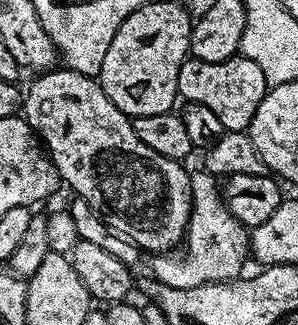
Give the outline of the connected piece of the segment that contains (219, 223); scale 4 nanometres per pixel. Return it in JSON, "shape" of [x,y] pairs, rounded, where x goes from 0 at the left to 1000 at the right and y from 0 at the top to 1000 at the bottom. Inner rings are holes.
{"shape":[[[688,520],[634,535],[641,557],[644,649],[621,723],[614,791],[577,778],[523,778],[500,797],[507,855],[574,886],[661,886],[698,871],[775,868],[815,843],[822,803],[842,769],[836,708],[799,683],[752,625],[728,548]]]}

